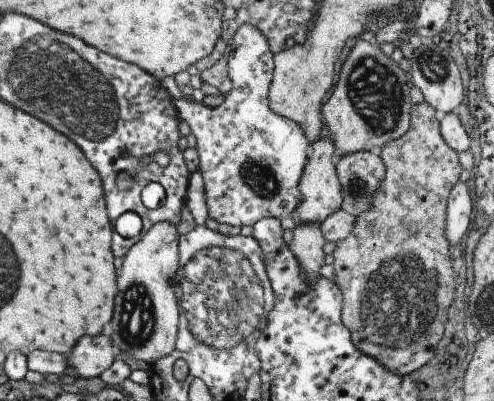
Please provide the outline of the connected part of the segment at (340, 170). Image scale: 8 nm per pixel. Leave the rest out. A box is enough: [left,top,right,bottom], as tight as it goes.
[336,151,384,216]

